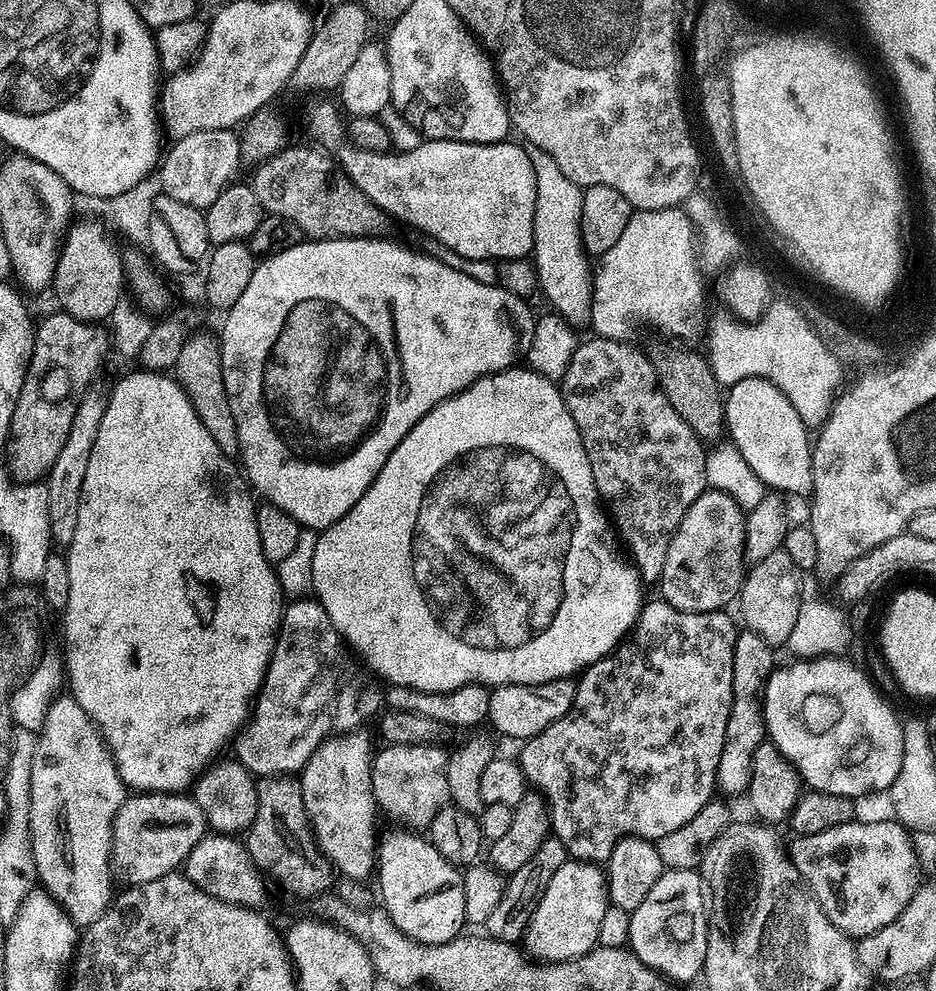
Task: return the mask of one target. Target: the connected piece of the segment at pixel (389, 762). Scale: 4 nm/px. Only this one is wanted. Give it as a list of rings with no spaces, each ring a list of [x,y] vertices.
[[[429,742],[418,746],[384,746],[372,758],[372,793],[377,809],[402,820],[412,830],[427,829],[438,810],[450,804],[450,785],[446,783],[448,752],[438,745]]]

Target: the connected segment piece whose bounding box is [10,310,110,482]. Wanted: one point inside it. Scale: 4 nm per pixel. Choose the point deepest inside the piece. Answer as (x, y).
(67, 353)

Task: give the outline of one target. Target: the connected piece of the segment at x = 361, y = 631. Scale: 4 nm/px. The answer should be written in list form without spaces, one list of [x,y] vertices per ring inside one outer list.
[[[513,366],[507,368],[505,372],[495,372],[489,376],[478,378],[466,390],[462,390],[458,394],[446,398],[438,406],[434,406],[434,410],[430,410],[430,414],[423,416],[414,426],[414,430],[410,430],[410,434],[406,434],[406,438],[402,438],[402,442],[398,442],[398,446],[394,446],[394,454],[390,454],[390,458],[386,458],[386,466],[382,466],[382,470],[378,470],[378,478],[374,478],[374,482],[366,490],[366,494],[362,494],[362,498],[358,498],[358,502],[354,502],[350,511],[342,518],[338,518],[338,522],[334,522],[329,528],[325,528],[319,533],[314,549],[311,591],[314,593],[315,599],[319,600],[321,606],[326,610],[326,614],[330,614],[330,622],[334,622],[344,643],[381,681],[388,680],[389,685],[401,684],[427,692],[449,692],[458,686],[467,684],[485,686],[541,684],[551,680],[567,680],[575,677],[594,662],[598,662],[604,656],[609,656],[616,649],[616,645],[621,643],[635,628],[642,607],[642,599],[640,600],[642,581],[622,552],[622,557],[620,557],[619,551],[621,552],[621,549],[618,547],[617,537],[610,527],[609,517],[602,507],[600,494],[596,490],[594,474],[590,470],[590,458],[586,458],[586,450],[582,446],[582,434],[578,434],[578,426],[574,426],[574,418],[570,418],[570,410],[566,410],[566,402],[562,398],[559,387],[527,366]]]

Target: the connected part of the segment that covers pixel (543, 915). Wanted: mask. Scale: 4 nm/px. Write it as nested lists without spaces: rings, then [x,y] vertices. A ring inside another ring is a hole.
[[[569,858],[540,895],[534,914],[524,931],[522,948],[533,961],[561,964],[577,960],[597,947],[598,929],[610,906],[606,872],[599,864]]]

